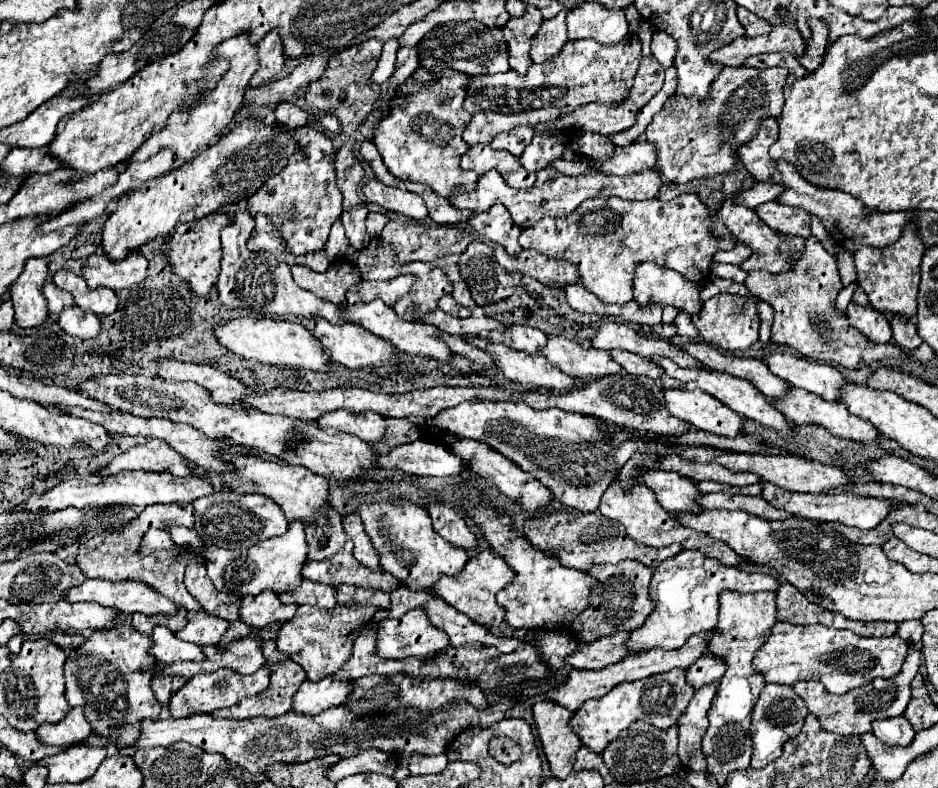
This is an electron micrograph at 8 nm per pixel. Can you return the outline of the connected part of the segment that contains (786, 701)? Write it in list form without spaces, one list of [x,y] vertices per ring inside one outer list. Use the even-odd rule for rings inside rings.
[[[765,684],[765,688],[761,690],[761,696],[755,704],[755,712],[753,712],[751,768],[765,768],[773,760],[777,760],[783,752],[783,744],[793,740],[801,732],[805,718],[807,718],[807,708],[805,708],[803,700],[793,692],[791,686]]]

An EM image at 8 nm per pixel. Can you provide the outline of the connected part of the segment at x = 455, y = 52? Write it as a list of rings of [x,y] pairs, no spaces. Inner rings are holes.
[[[475,20],[437,26],[437,30],[427,34],[419,44],[419,58],[421,58],[423,68],[429,68],[429,70],[453,68],[453,70],[465,72],[469,76],[507,72],[509,70],[507,52],[509,52],[509,48],[505,44],[503,32],[499,28],[489,28],[485,24],[477,24]]]

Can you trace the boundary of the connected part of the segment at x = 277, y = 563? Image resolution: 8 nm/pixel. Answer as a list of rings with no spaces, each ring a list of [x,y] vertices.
[[[301,520],[289,522],[285,534],[257,542],[247,550],[225,550],[209,546],[205,550],[205,566],[211,582],[219,592],[227,594],[261,594],[263,590],[273,590],[275,594],[293,592],[301,584],[301,568],[307,560],[307,540],[303,532],[305,524]]]

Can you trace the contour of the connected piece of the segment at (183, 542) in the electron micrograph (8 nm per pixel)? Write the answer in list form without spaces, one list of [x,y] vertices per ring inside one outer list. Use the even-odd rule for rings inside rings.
[[[169,526],[169,534],[173,538],[173,542],[177,546],[189,546],[189,548],[199,548],[203,544],[203,540],[199,538],[199,534],[193,528],[185,528],[185,526]]]

